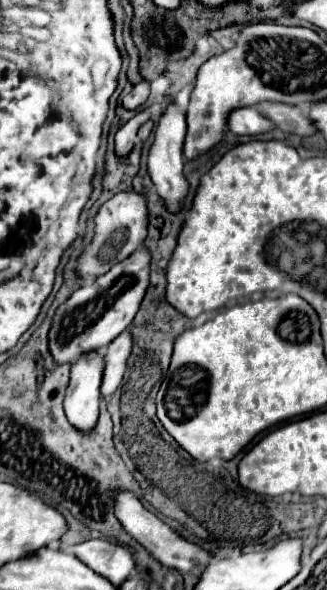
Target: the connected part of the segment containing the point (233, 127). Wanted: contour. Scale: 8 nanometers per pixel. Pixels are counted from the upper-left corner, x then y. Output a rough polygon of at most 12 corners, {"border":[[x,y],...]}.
{"border":[[257,107],[233,109],[227,131],[259,135],[273,129]]}

